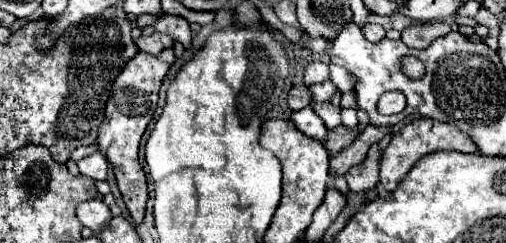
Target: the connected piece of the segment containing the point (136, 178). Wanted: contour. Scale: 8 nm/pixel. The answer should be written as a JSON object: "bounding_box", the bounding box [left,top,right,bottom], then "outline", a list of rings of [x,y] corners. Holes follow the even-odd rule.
{"bounding_box":[97,48,175,224],"outline":[[[173,48],[163,50],[159,56],[139,52],[135,58],[131,58],[113,84],[113,98],[105,106],[105,120],[103,120],[103,124],[99,128],[99,136],[97,136],[97,150],[105,150],[105,156],[111,162],[113,172],[115,172],[117,186],[123,194],[123,202],[125,202],[131,218],[137,224],[143,220],[145,202],[149,196],[147,178],[145,178],[145,172],[137,158],[139,142],[141,142],[141,136],[145,134],[149,122],[153,120],[153,112],[155,112],[157,100],[159,100],[159,88],[161,88],[163,78],[167,76],[173,62],[175,62]],[[127,112],[143,112],[143,114],[127,114]]]}

